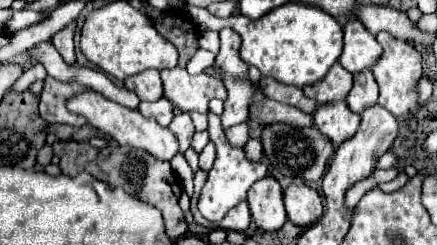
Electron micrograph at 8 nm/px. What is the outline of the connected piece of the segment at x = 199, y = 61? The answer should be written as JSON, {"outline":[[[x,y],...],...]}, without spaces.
{"outline":[[[197,49],[195,55],[191,57],[191,61],[187,63],[187,71],[189,73],[201,73],[209,65],[213,65],[213,53],[205,51],[205,49]]]}

